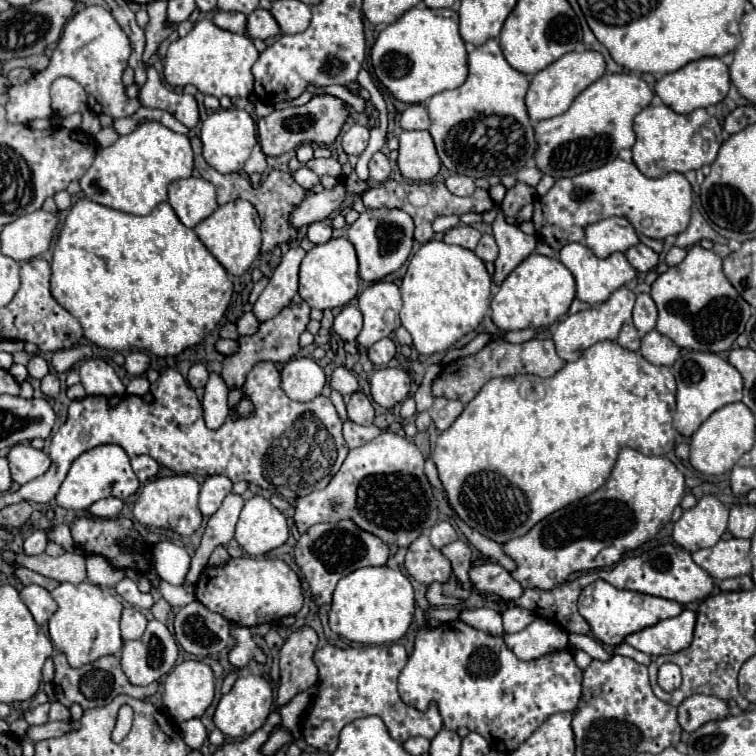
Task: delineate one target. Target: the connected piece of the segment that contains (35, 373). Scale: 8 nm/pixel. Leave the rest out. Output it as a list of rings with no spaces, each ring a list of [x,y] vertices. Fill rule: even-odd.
[[[34,355],[34,357],[28,361],[28,373],[30,373],[30,377],[42,379],[48,371],[50,371],[50,365],[48,365],[48,361],[46,361],[42,355]]]

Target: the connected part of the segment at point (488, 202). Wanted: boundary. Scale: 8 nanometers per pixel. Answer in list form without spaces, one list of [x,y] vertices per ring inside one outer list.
[[[384,181],[378,187],[368,189],[362,195],[362,201],[368,209],[380,209],[380,207],[396,207],[406,211],[414,219],[414,239],[418,243],[428,243],[434,235],[432,231],[432,221],[440,215],[464,215],[464,213],[484,213],[494,207],[492,197],[484,189],[476,189],[474,195],[470,197],[458,197],[452,195],[444,183],[406,183],[406,181]]]

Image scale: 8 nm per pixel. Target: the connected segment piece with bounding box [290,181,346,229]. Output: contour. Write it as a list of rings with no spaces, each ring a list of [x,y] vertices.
[[[338,181],[338,185],[328,191],[324,189],[322,193],[316,193],[308,199],[304,199],[294,211],[292,211],[292,219],[290,225],[300,229],[304,225],[312,225],[316,221],[324,221],[326,217],[330,217],[334,211],[340,209],[340,203],[344,201],[344,181]]]

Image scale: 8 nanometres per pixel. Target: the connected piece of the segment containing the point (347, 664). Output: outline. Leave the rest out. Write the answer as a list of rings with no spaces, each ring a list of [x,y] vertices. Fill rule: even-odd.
[[[328,643],[318,649],[314,653],[314,663],[318,667],[318,691],[314,697],[314,709],[308,711],[308,717],[304,717],[300,725],[304,741],[314,749],[332,755],[336,751],[342,727],[370,715],[380,717],[398,743],[404,743],[410,737],[432,739],[442,729],[442,717],[438,709],[432,705],[428,711],[418,711],[406,705],[396,689],[398,675],[406,665],[406,655],[408,653],[404,645],[400,643],[388,647],[364,645],[350,649],[340,649]]]

